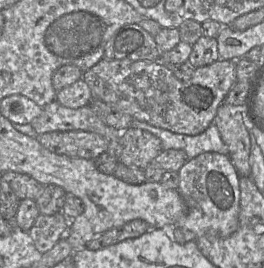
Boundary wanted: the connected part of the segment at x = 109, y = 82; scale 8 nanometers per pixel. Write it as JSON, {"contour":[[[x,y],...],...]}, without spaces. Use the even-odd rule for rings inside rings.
{"contour":[[[101,59],[92,68],[83,72],[82,79],[90,88],[92,100],[105,102],[119,111],[128,113],[135,120],[173,133],[198,135],[213,123],[218,107],[225,101],[230,89],[237,82],[236,62],[219,59],[207,66],[196,68],[188,81],[180,81],[172,71],[156,61]]]}

